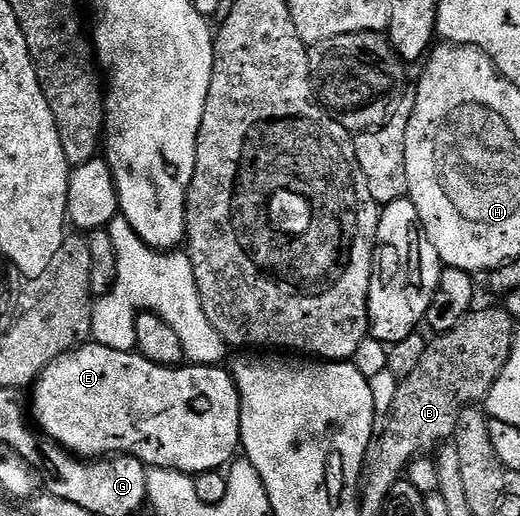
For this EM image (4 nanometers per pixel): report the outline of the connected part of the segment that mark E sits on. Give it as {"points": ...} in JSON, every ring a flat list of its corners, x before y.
{"points":[[89,342,72,348,66,354,54,358,50,366,40,373,34,387,31,389,30,412,38,425,39,431,48,439,71,452,72,455,81,458,107,458,109,456,133,456,138,458,148,468,169,468,172,472,212,472,215,468,227,469,237,459,240,447,240,395,236,379,231,371,224,366,210,364,192,364,178,368,167,368,150,362,136,350,123,352,122,350,110,350,110,346,102,346,95,342]]}

